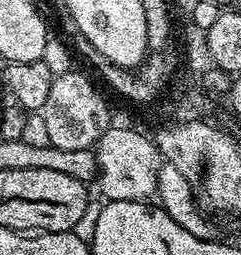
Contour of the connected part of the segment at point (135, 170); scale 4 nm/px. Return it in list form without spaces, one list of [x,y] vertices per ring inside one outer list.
[[[110,126],[97,141],[95,153],[97,165],[95,184],[101,187],[106,201],[139,200],[145,202],[156,193],[157,175],[161,169],[163,157],[148,135],[144,136],[143,133],[136,132],[133,128]]]

